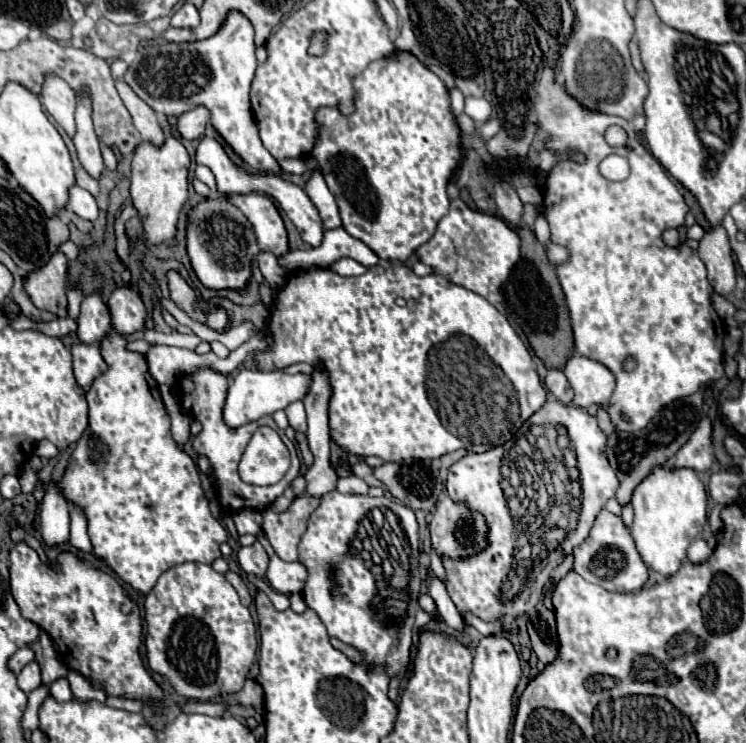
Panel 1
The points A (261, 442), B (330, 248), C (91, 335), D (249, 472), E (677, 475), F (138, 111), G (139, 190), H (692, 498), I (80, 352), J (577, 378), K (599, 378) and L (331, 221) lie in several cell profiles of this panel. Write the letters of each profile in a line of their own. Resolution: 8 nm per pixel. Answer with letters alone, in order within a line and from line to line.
A D
B
C
E H
F
G
I
J K
L

